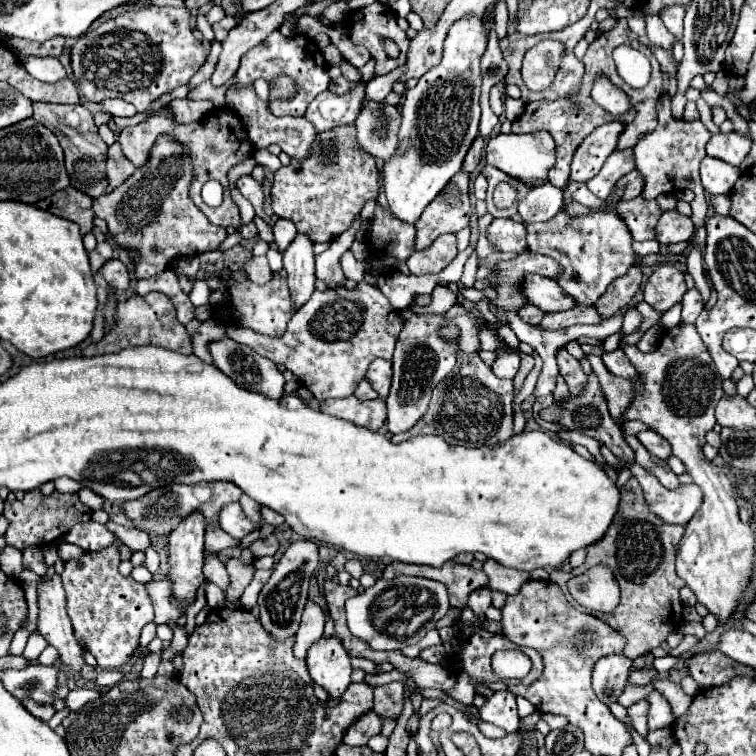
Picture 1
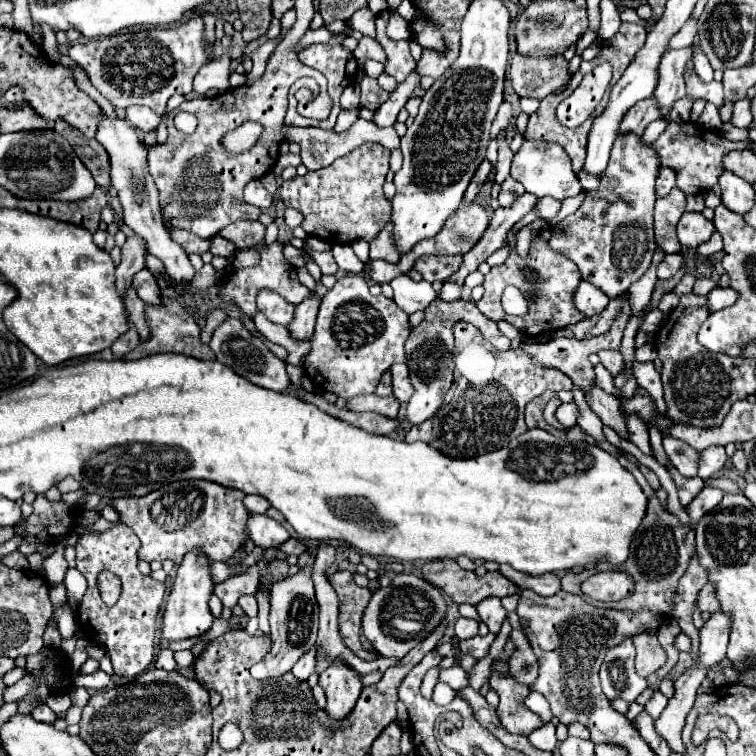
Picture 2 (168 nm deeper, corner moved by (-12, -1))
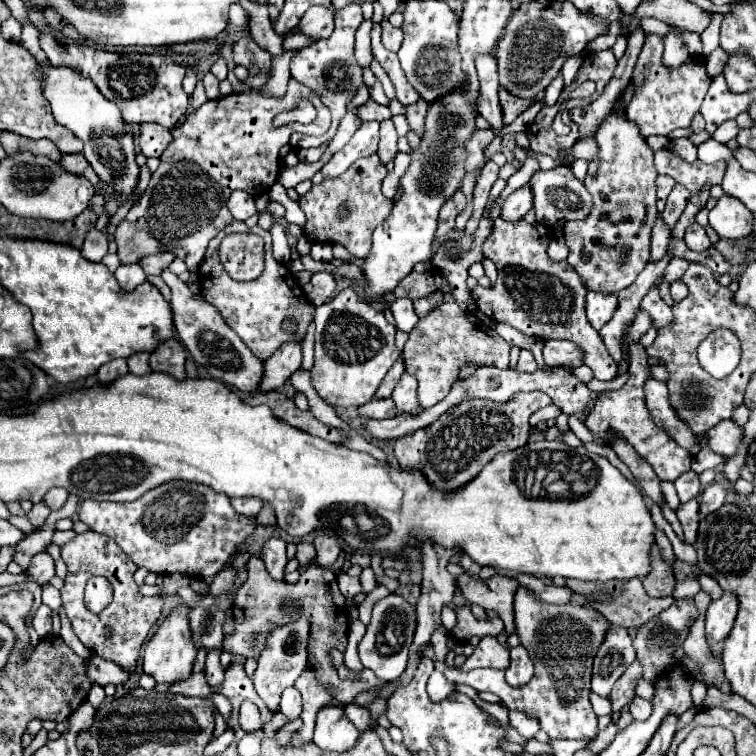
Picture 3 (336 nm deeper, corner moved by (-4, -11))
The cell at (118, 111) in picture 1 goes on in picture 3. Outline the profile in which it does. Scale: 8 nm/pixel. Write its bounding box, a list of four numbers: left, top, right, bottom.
[140,123,172,157]

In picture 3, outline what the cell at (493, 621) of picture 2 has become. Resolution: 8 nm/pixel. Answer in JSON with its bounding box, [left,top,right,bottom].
[460,637,510,671]

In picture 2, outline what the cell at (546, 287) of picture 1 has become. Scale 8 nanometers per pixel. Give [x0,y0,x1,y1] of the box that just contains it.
[572,281,610,317]

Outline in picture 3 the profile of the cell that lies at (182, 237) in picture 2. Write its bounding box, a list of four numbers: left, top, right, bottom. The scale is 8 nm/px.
[139,251,174,275]

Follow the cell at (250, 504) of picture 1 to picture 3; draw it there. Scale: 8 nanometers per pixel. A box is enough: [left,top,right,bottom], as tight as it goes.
[230,497,262,515]

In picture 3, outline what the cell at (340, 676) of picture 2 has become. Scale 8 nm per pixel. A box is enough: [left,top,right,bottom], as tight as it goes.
[314,707,360,751]

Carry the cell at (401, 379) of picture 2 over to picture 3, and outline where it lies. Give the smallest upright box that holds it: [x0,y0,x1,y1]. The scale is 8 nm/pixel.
[392,373,420,413]

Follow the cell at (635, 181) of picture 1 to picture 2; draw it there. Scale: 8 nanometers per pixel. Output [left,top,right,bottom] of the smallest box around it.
[656,167,676,197]

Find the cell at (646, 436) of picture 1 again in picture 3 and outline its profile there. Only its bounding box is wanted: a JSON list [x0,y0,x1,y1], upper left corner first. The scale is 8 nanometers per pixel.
[674,471,702,503]

